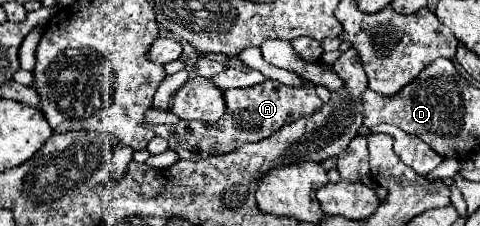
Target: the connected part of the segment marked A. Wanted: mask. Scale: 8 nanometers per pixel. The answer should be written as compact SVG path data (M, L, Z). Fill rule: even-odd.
M267 79L261 85L231 89L225 93L227 111L223 119L217 123L201 123L201 121L179 121L175 125L147 125L157 137L169 141L169 147L179 153L179 159L207 159L207 155L223 155L227 151L239 149L243 143L255 143L259 139L269 137L279 131L285 123L311 115L311 111L319 109L323 101L315 93L315 83L307 81L303 87L283 85L279 81Z

